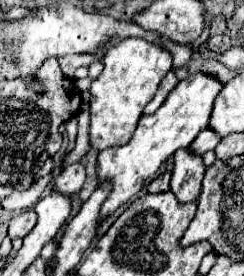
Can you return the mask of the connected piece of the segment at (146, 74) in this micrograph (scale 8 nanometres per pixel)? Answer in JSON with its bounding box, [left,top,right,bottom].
[89,39,171,149]

